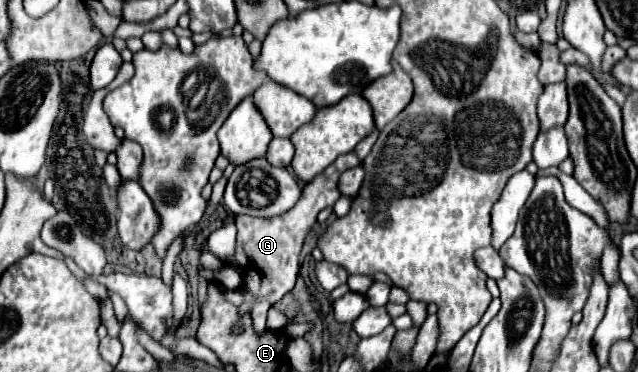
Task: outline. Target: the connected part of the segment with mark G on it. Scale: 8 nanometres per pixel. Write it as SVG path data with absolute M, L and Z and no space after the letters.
M350 151L350 155L340 155L326 171L322 171L322 175L316 175L310 183L306 183L300 201L282 215L276 215L270 219L264 219L264 217L260 219L260 217L250 217L250 215L236 217L236 227L238 227L236 255L232 261L228 261L228 265L238 269L244 279L242 293L246 295L246 303L240 307L242 313L250 313L254 295L262 295L274 305L294 287L296 275L298 275L298 255L300 255L306 233L316 223L316 215L324 207L332 207L336 199L340 197L338 177L342 175L342 171L352 169L358 163L360 159L354 155L354 151Z

